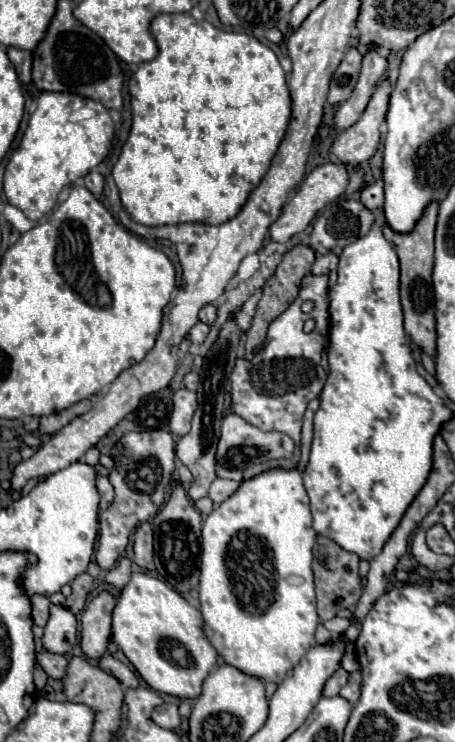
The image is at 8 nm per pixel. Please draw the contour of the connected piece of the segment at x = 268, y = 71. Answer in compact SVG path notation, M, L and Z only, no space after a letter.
M189 13L160 14L152 20L152 36L158 42L158 56L152 62L140 64L140 68L134 72L134 76L128 82L130 98L132 98L132 130L130 136L122 148L122 154L118 162L112 168L112 176L116 180L122 206L132 216L134 222L144 226L164 226L164 224L182 224L182 222L204 222L204 224L224 224L236 212L246 204L252 188L260 184L264 172L268 172L268 164L272 156L276 154L276 148L280 140L284 138L288 120L290 120L290 92L286 86L286 74L276 58L276 54L262 42L258 42L254 36L240 34L240 32L224 32L220 28L214 28L208 22L198 24Z

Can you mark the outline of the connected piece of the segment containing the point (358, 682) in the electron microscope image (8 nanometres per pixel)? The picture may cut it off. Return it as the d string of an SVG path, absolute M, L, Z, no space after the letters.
M356 670L350 674L348 684L340 690L340 696L344 696L346 700L350 700L352 704L356 704L360 700L360 688L362 688L362 674Z

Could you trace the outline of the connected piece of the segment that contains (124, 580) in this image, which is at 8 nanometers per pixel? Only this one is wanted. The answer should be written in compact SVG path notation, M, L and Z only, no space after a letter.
M120 560L106 576L106 582L110 582L112 586L116 588L124 588L130 580L130 574L132 574L132 568L130 568L130 560Z

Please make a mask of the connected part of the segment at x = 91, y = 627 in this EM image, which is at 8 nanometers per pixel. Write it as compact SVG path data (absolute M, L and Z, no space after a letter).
M102 590L86 606L82 614L82 636L80 646L88 658L100 658L110 642L112 634L112 610L116 606L116 596L108 590Z

